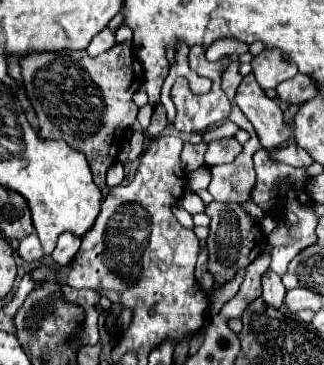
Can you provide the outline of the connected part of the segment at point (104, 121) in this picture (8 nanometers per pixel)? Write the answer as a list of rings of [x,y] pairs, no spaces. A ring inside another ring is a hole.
[[[131,42],[115,44],[105,54],[89,58],[85,50],[57,54],[29,54],[21,60],[23,86],[39,118],[39,136],[65,140],[83,152],[99,188],[105,188],[105,174],[117,162],[127,128],[137,120],[133,94],[141,88],[143,66]]]

